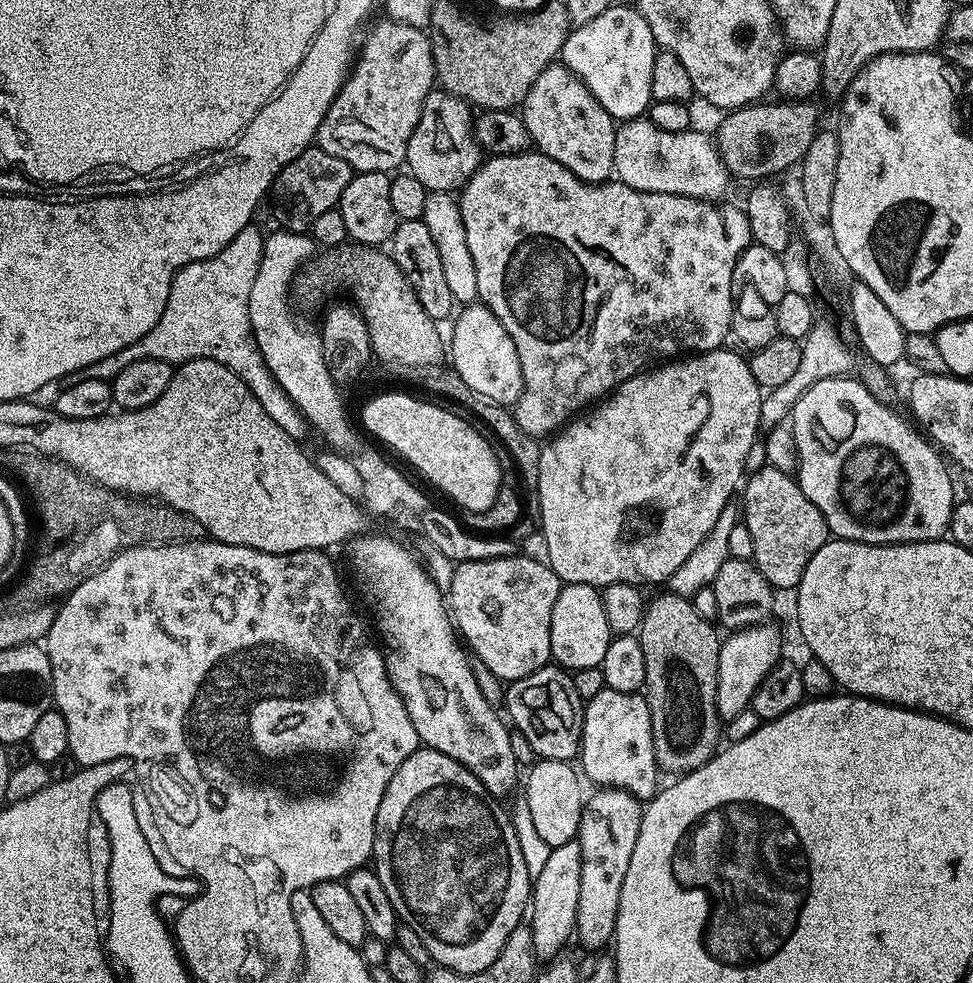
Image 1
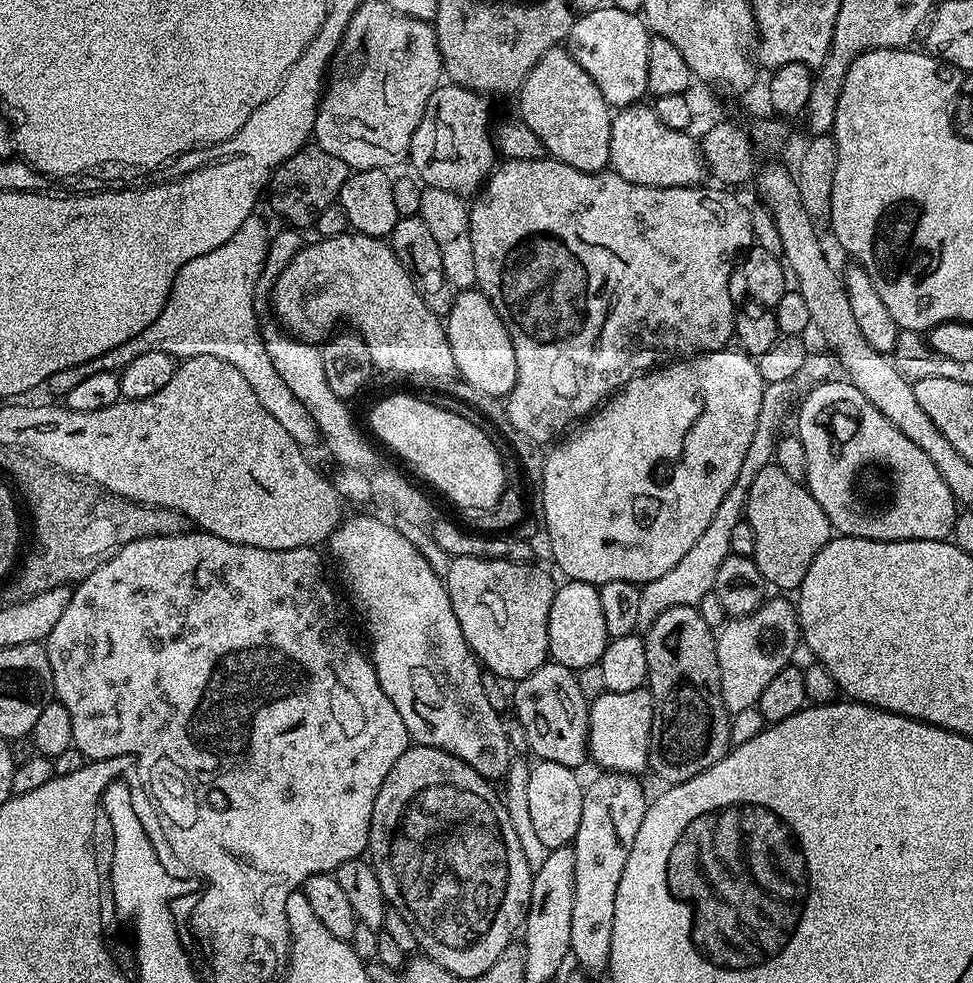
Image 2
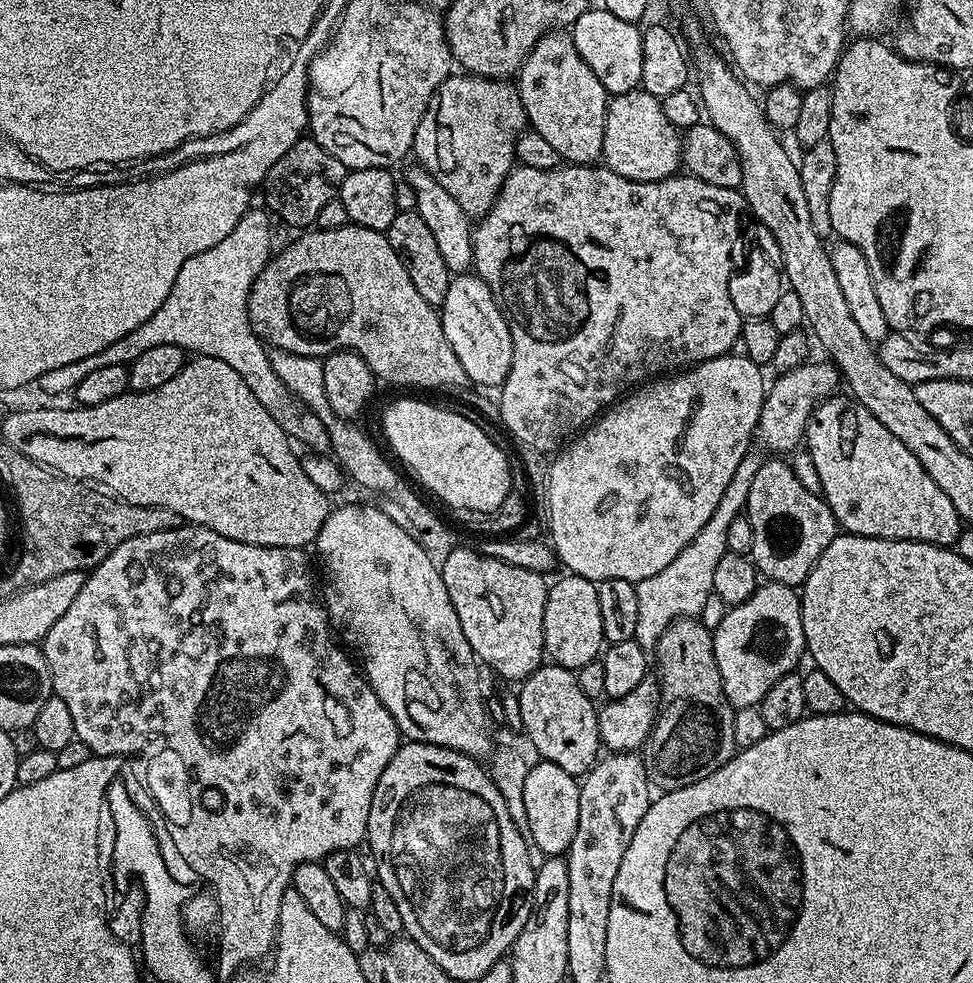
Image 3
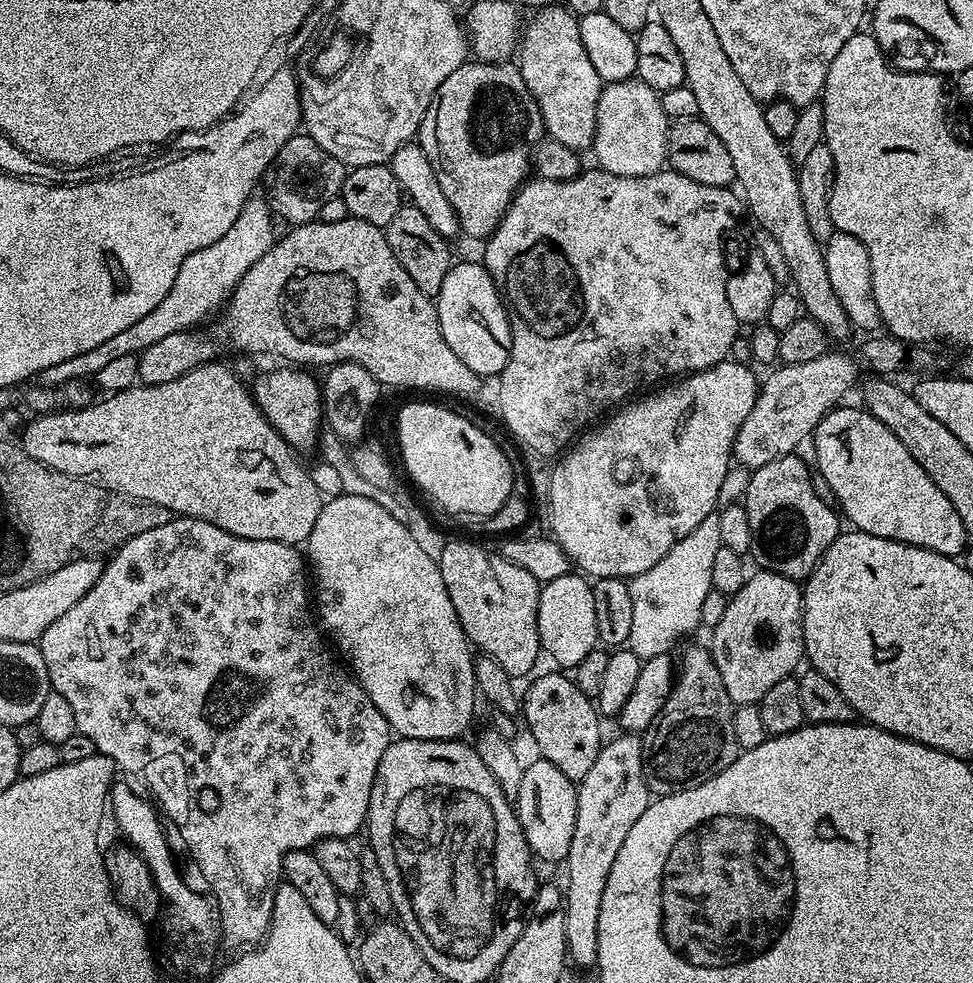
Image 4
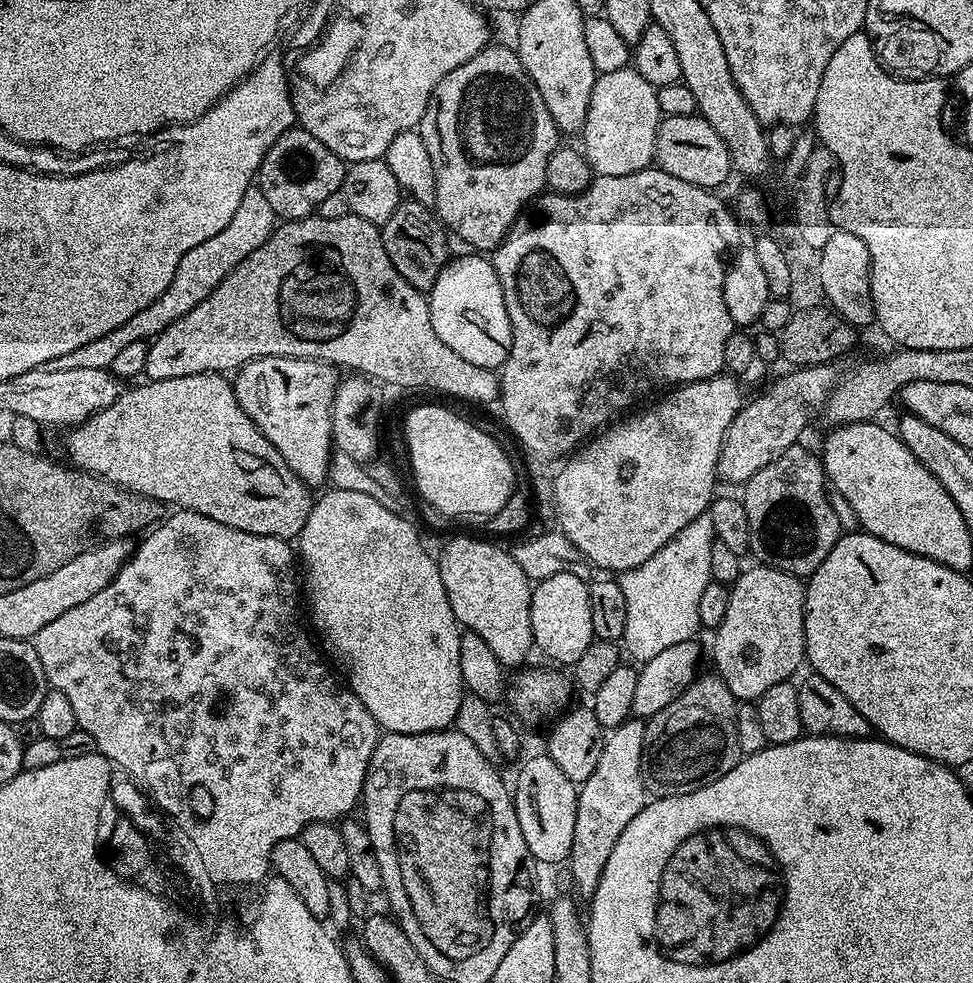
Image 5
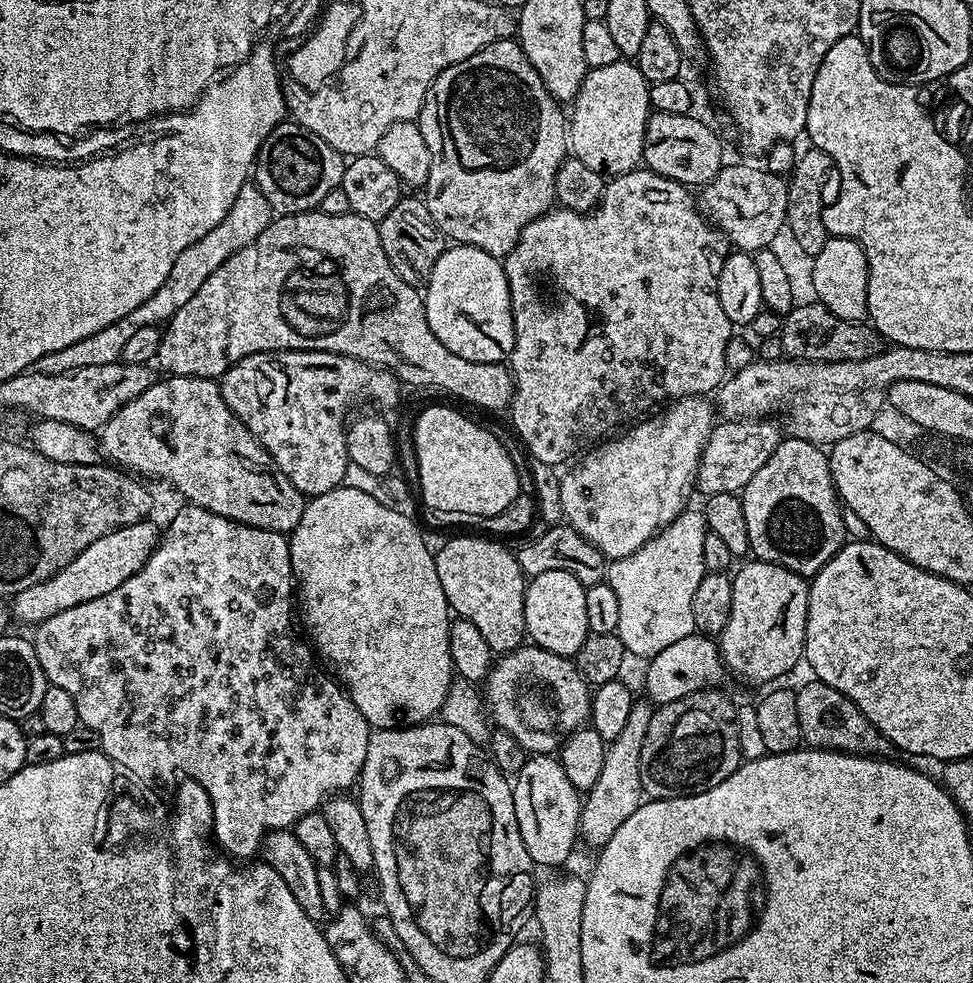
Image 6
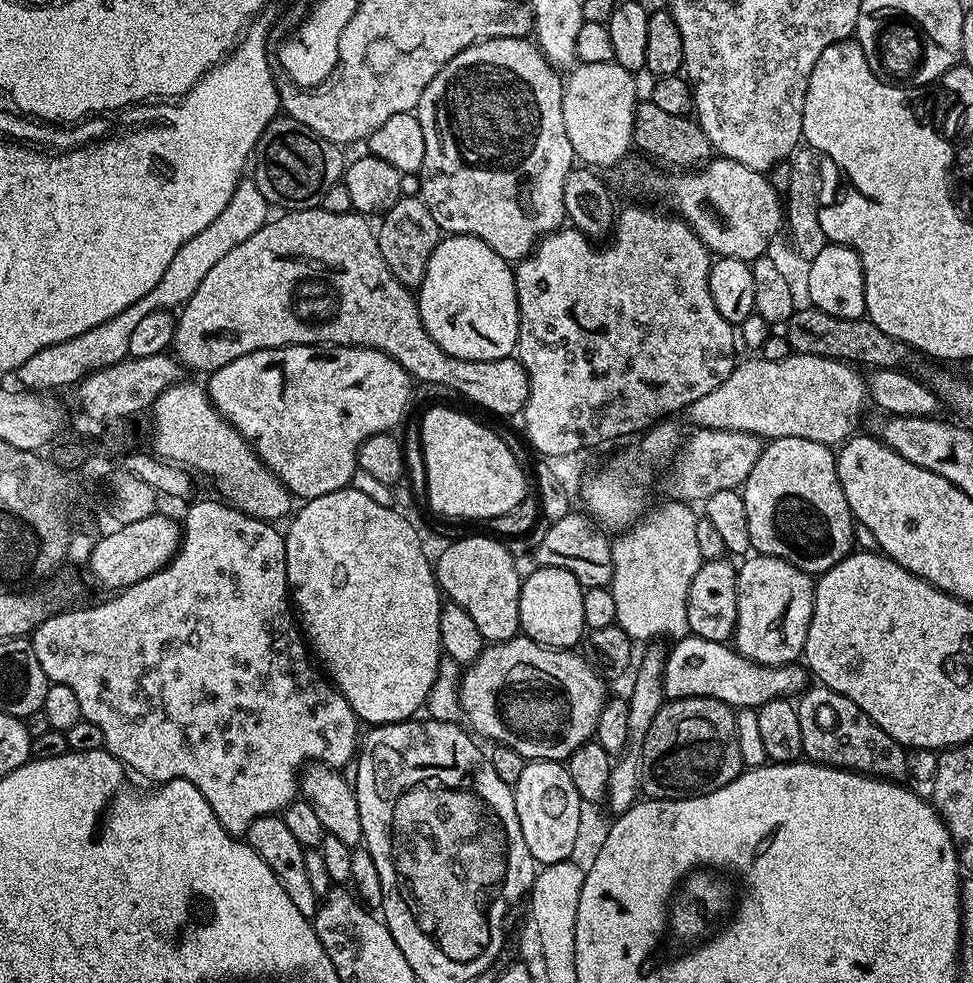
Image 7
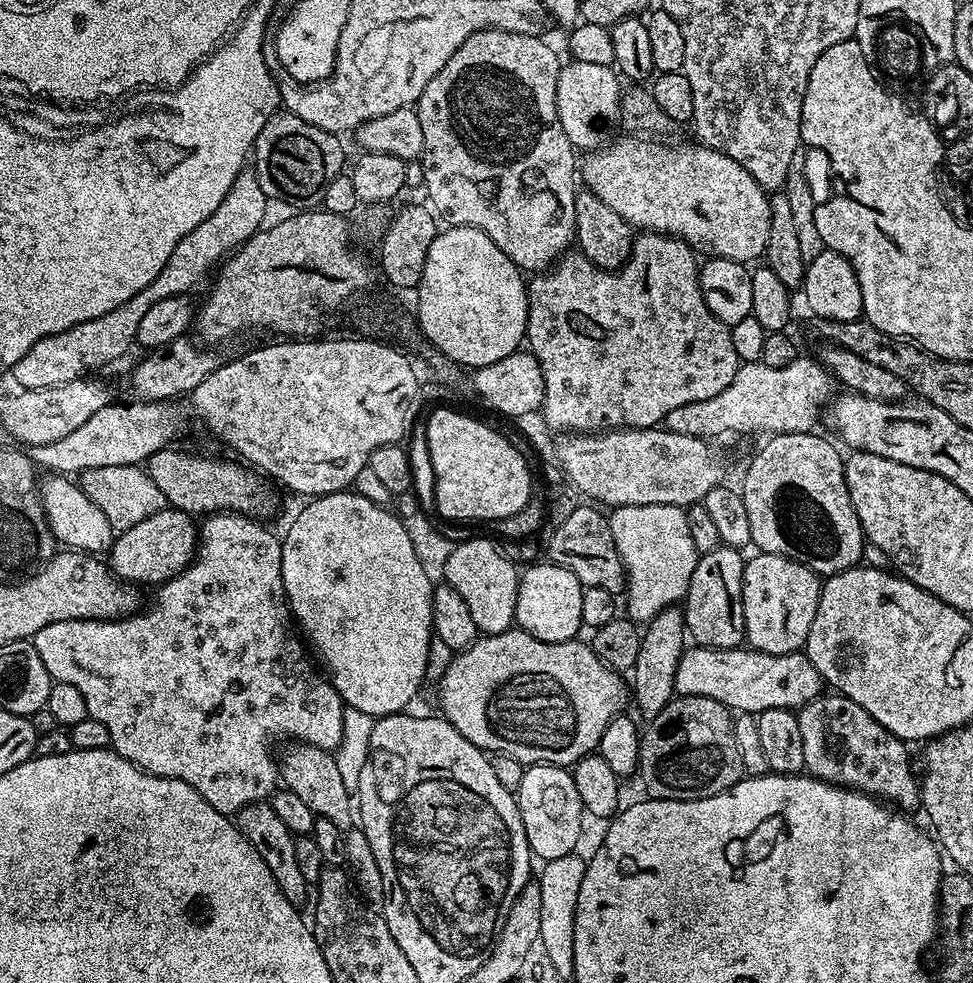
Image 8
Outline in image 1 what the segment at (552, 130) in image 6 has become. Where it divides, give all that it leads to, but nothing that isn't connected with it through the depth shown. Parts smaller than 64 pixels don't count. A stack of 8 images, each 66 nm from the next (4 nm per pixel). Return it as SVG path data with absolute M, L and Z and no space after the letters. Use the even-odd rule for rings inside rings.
M433 90L424 99L420 121L410 134L406 168L429 192L455 193L463 189L482 163L482 149L474 135L473 121L468 121L468 112L469 105L459 96L443 90Z

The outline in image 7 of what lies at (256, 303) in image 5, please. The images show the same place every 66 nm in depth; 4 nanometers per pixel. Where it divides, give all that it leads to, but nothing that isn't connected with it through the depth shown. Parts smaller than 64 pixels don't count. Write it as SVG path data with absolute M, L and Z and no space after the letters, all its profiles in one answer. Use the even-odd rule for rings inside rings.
M319 206L288 210L280 214L277 220L276 217L269 219L268 223L262 226L262 230L258 230L258 234L246 238L242 246L234 246L230 254L224 255L210 269L206 278L202 278L198 290L194 290L192 297L179 309L176 316L176 329L170 345L176 359L185 369L193 368L196 372L211 374L229 364L234 358L242 358L246 354L257 352L260 348L282 348L286 344L355 344L361 348L377 348L378 351L394 358L408 371L413 381L420 383L421 380L424 384L441 384L444 388L453 388L458 395L465 396L470 403L477 404L478 407L485 408L496 416L512 416L515 412L516 415L523 413L524 404L528 401L528 375L520 365L519 359L507 356L501 360L459 360L446 354L446 350L442 350L438 342L434 342L425 330L424 323L420 320L420 305L417 297L405 284L398 282L398 278L394 278L394 274L386 266L386 258L382 258L382 250L376 241L373 225L370 226L367 223L371 224L355 210L346 214L330 214L330 210Z

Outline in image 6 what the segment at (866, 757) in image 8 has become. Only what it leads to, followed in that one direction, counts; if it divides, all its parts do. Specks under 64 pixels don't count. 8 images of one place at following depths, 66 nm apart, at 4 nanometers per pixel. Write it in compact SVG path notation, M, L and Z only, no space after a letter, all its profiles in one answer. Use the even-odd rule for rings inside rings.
M809 679L809 684L795 689L798 702L798 726L800 739L809 748L830 748L838 752L852 752L856 756L878 756L888 758L893 755L892 744L872 725L870 718L850 702L838 690L826 686L821 680Z

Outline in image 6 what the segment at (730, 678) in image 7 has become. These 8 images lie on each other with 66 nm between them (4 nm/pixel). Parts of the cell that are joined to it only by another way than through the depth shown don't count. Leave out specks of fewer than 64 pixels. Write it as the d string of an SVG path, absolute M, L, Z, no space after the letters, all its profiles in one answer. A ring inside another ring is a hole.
M693 634L686 638L674 642L671 646L666 646L666 650L659 652L657 656L651 657L647 661L648 669L644 672L644 692L653 705L669 704L678 702L682 697L689 696L695 692L701 692L707 688L716 688L726 677L724 661L720 659L720 650L717 641L707 634Z

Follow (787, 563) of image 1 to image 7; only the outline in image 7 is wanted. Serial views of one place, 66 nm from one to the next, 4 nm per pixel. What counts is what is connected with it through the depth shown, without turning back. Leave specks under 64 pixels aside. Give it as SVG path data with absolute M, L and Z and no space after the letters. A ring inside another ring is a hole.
M778 438L777 440L769 440L763 445L761 456L754 463L754 468L750 472L749 477L743 482L742 495L746 502L746 519L750 522L750 542L753 549L761 556L773 556L774 558L782 558L786 562L790 562L795 568L801 568L809 574L819 574L830 570L838 562L842 562L842 558L846 558L848 553L853 551L853 525L854 517L850 506L846 502L846 494L842 490L842 482L838 478L838 470L836 469L836 452L829 445L822 442L810 442L810 438Z

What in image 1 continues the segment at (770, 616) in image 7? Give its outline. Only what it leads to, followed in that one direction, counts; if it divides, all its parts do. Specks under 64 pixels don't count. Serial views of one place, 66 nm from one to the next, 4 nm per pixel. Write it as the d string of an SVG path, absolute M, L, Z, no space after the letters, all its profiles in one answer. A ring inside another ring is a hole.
M772 622L756 624L753 628L742 628L731 633L723 641L718 658L718 686L716 687L716 712L721 721L742 714L754 698L756 687L770 674L772 667L782 659L780 652L780 632Z

